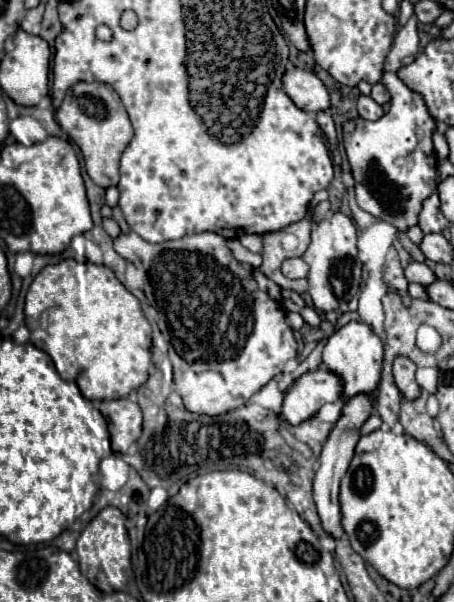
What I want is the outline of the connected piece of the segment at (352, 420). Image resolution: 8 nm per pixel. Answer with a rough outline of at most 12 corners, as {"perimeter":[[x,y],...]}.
{"perimeter":[[367,394],[345,398],[313,480],[325,532],[343,534],[339,482],[361,426],[375,412]]}

